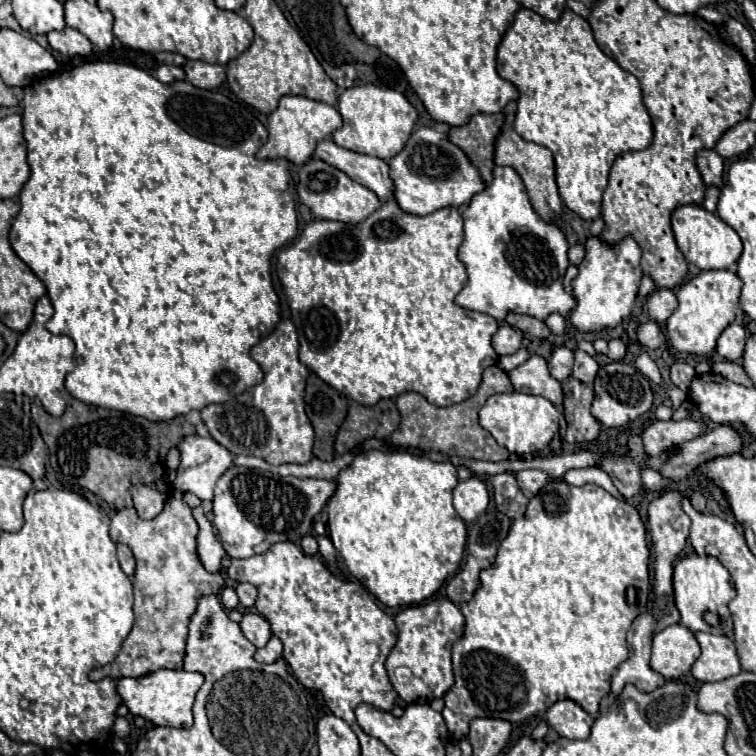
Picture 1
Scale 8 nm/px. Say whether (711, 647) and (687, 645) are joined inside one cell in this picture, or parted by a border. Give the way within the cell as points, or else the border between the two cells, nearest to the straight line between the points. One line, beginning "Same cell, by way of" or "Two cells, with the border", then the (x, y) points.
Two cells, with the border (691, 672), (692, 665), (696, 662), (696, 659), (698, 659), (698, 657), (700, 657), (701, 655), (700, 644), (698, 643), (695, 634)

